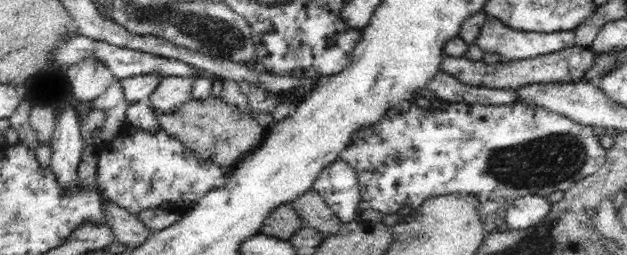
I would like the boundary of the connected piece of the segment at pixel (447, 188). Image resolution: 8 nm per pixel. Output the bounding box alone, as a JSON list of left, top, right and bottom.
[339,100,607,235]

